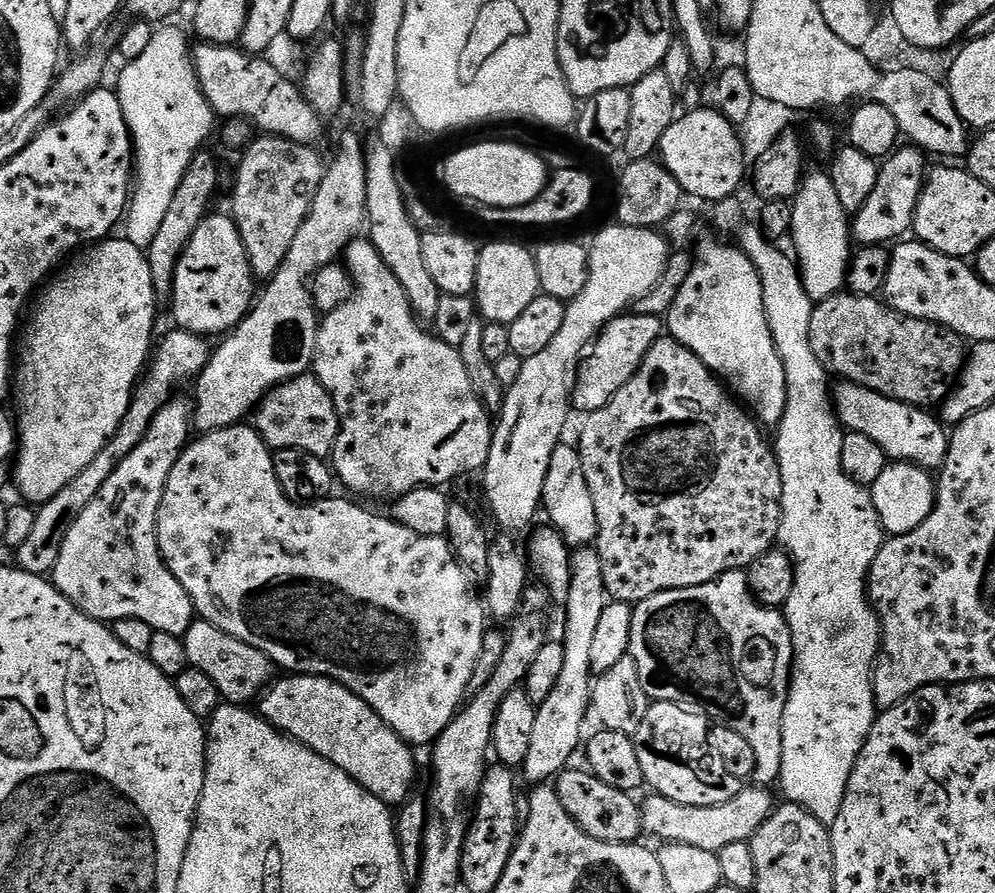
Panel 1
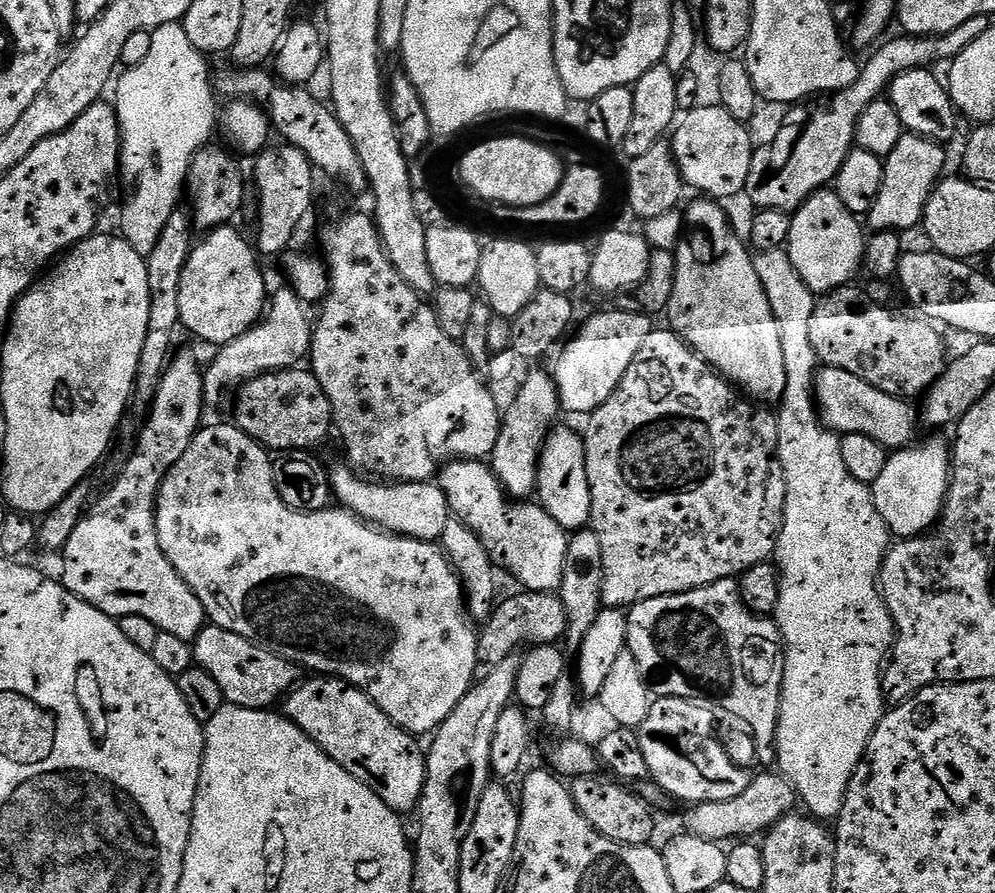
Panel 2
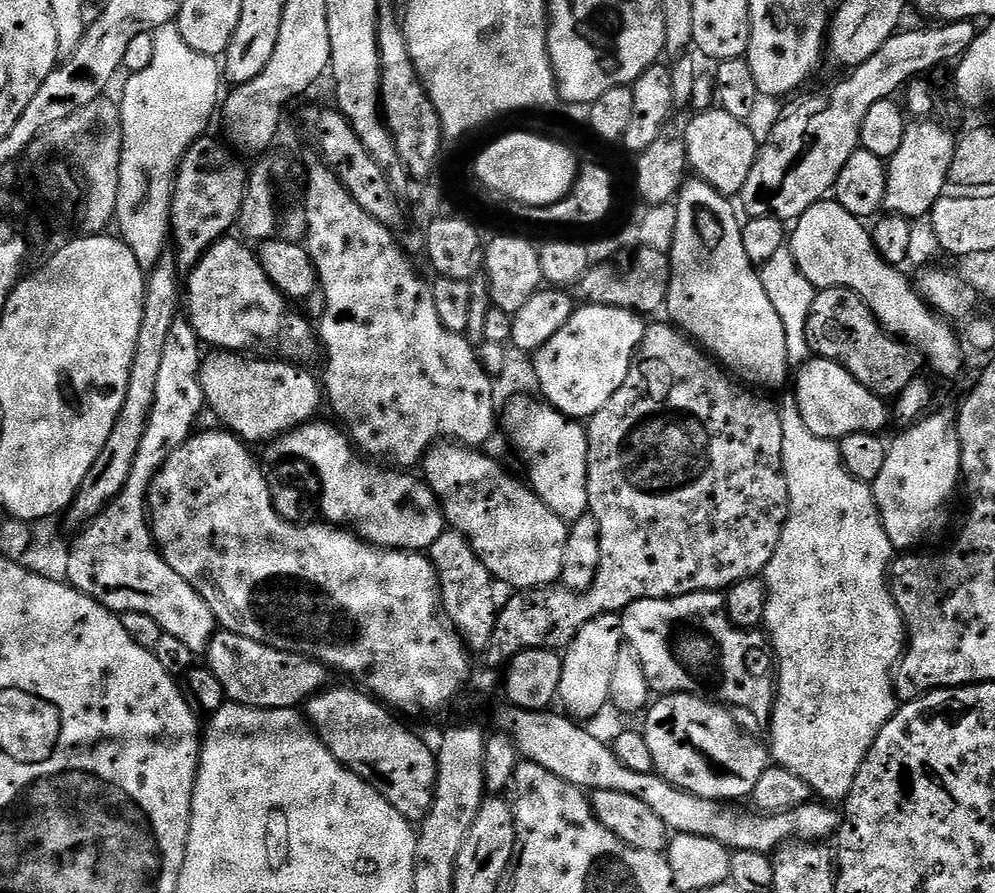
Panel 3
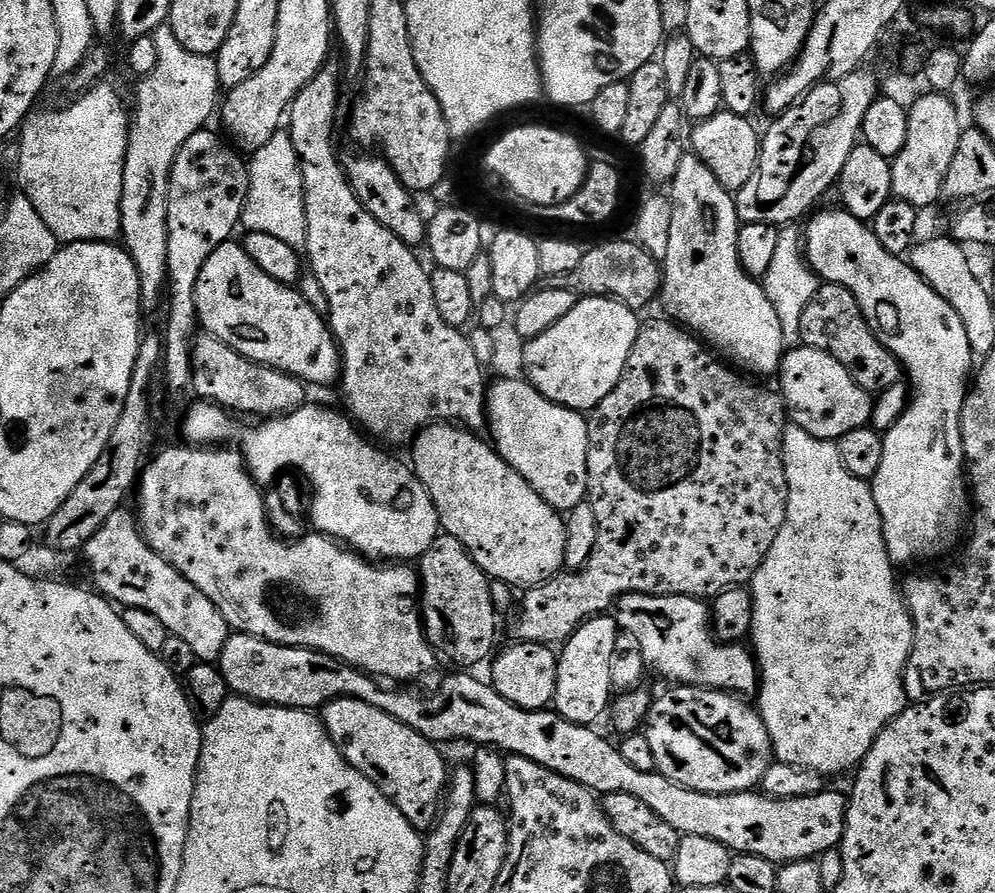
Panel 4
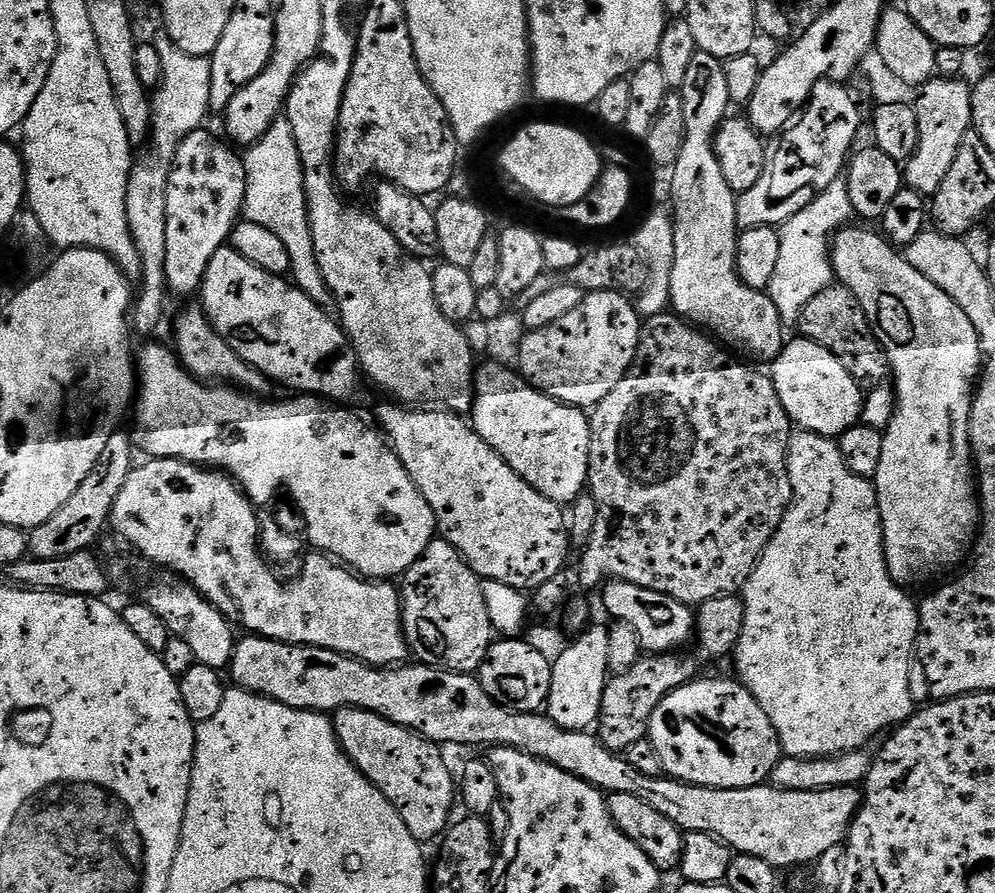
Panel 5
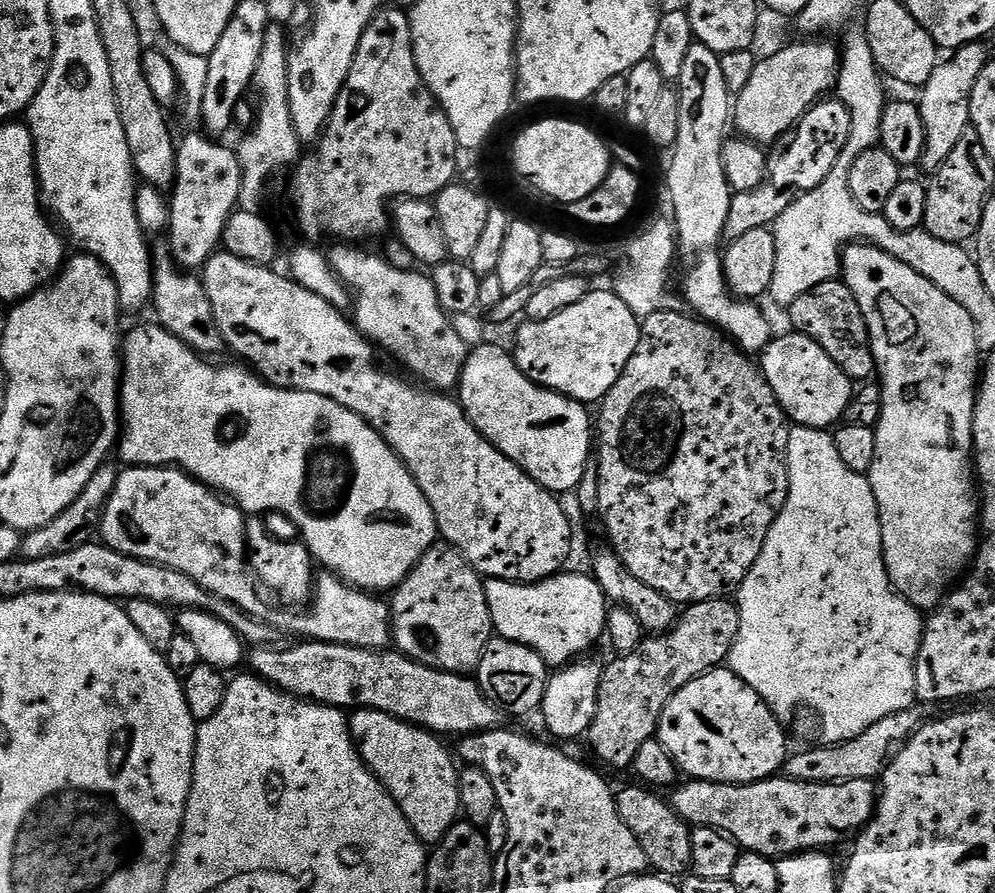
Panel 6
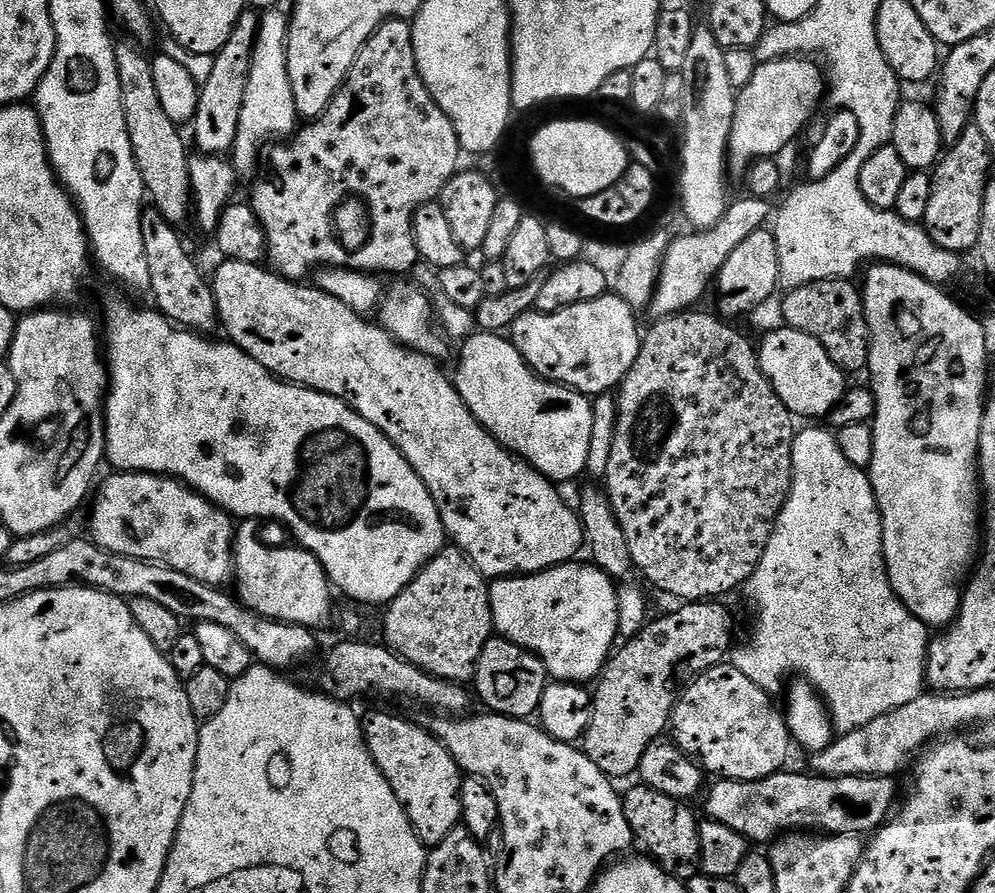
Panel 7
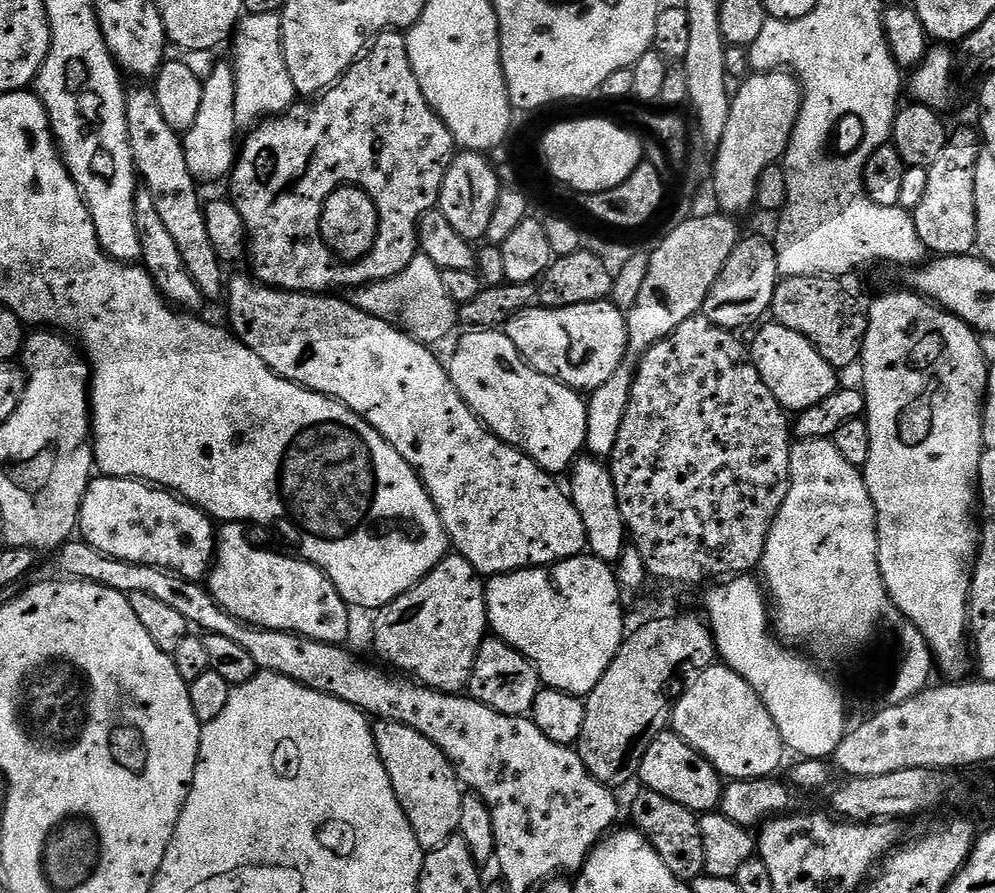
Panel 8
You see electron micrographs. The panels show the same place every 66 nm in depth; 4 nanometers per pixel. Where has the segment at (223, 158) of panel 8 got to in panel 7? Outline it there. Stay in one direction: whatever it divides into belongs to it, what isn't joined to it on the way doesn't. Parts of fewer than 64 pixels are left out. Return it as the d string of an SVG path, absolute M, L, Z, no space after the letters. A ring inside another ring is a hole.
M246 10L238 18L236 29L230 34L226 46L213 56L213 69L200 84L198 110L190 125L196 139L197 153L206 156L224 156L231 153L234 138L238 134L238 114L242 114L242 94L246 92L246 78L251 66L252 47L255 45L261 17L255 11Z

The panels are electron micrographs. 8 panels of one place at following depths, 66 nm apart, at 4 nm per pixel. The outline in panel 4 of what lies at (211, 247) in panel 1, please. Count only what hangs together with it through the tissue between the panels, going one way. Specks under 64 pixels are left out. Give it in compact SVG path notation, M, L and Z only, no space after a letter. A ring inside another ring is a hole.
M229 242L218 246L218 250L214 250L214 254L210 254L210 259L206 261L206 266L202 266L202 274L198 274L198 286L196 287L196 319L199 327L203 329L207 335L226 342L226 346L230 346L238 354L242 354L246 358L250 358L259 364L265 364L267 368L282 370L286 374L290 374L294 378L304 381L305 385L335 385L342 375L340 345L336 343L336 337L333 336L331 328L328 327L327 319L320 316L318 310L314 310L314 306L310 306L310 302L306 302L306 298L295 287L283 284L282 282L274 282L274 278L270 278L270 274L265 274L265 272L250 259L250 254L246 254L243 243Z

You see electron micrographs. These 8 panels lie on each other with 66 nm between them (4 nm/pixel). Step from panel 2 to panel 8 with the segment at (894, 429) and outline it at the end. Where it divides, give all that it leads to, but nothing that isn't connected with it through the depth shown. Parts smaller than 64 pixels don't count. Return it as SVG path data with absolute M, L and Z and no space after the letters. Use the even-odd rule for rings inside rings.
M775 322L761 323L756 330L756 337L753 338L752 344L750 340L752 365L758 370L758 374L762 374L762 382L766 382L766 386L770 386L770 394L774 394L774 398L778 398L780 405L789 413L805 412L810 406L822 402L822 398L830 398L830 394L836 392L837 369L832 368L830 362L826 362L826 358L822 358L822 354L818 354L818 350L814 350L811 342L802 338L802 334L794 334L794 330L786 330L786 326Z

